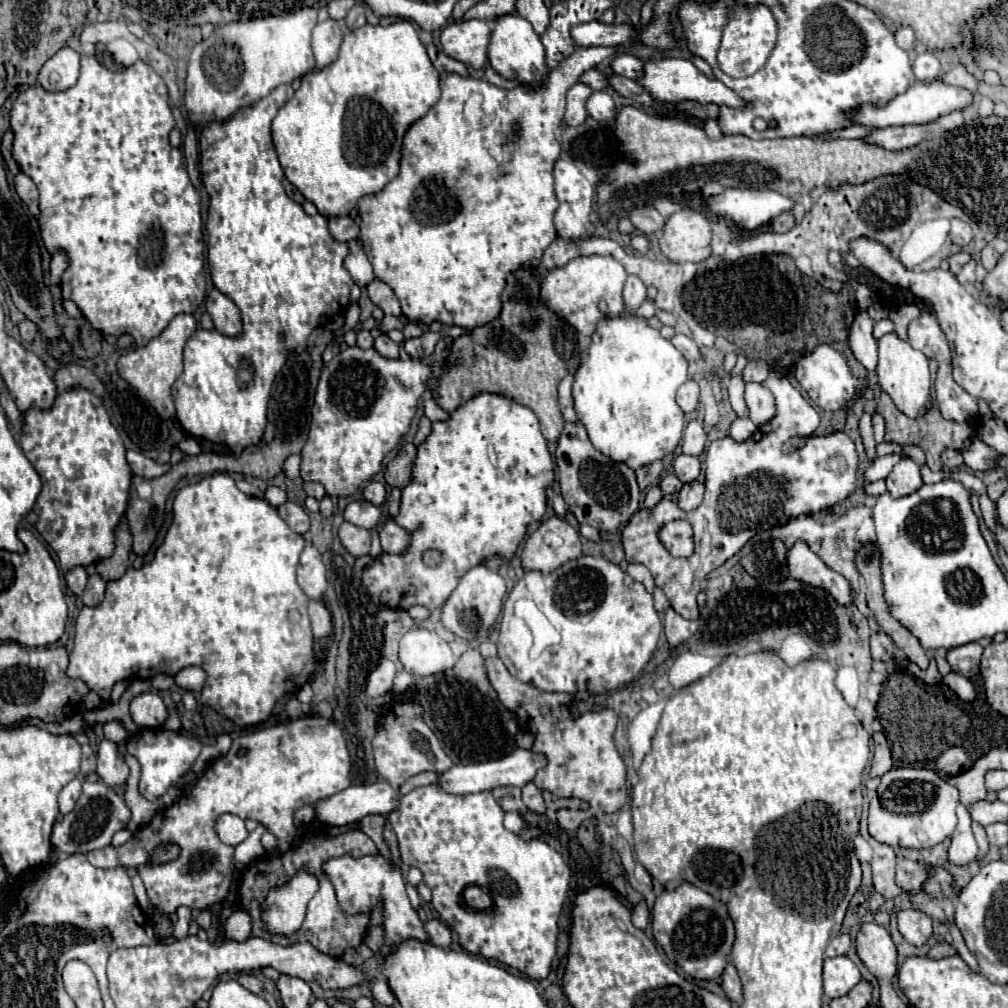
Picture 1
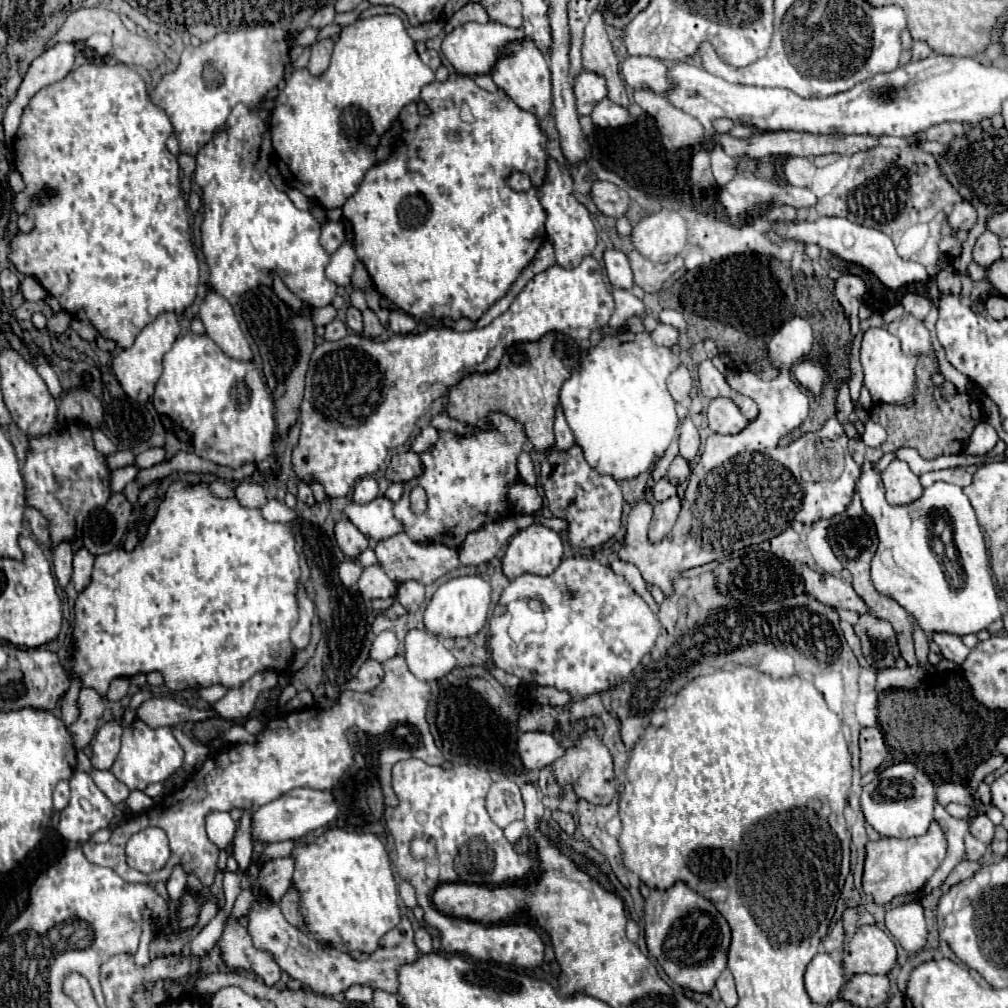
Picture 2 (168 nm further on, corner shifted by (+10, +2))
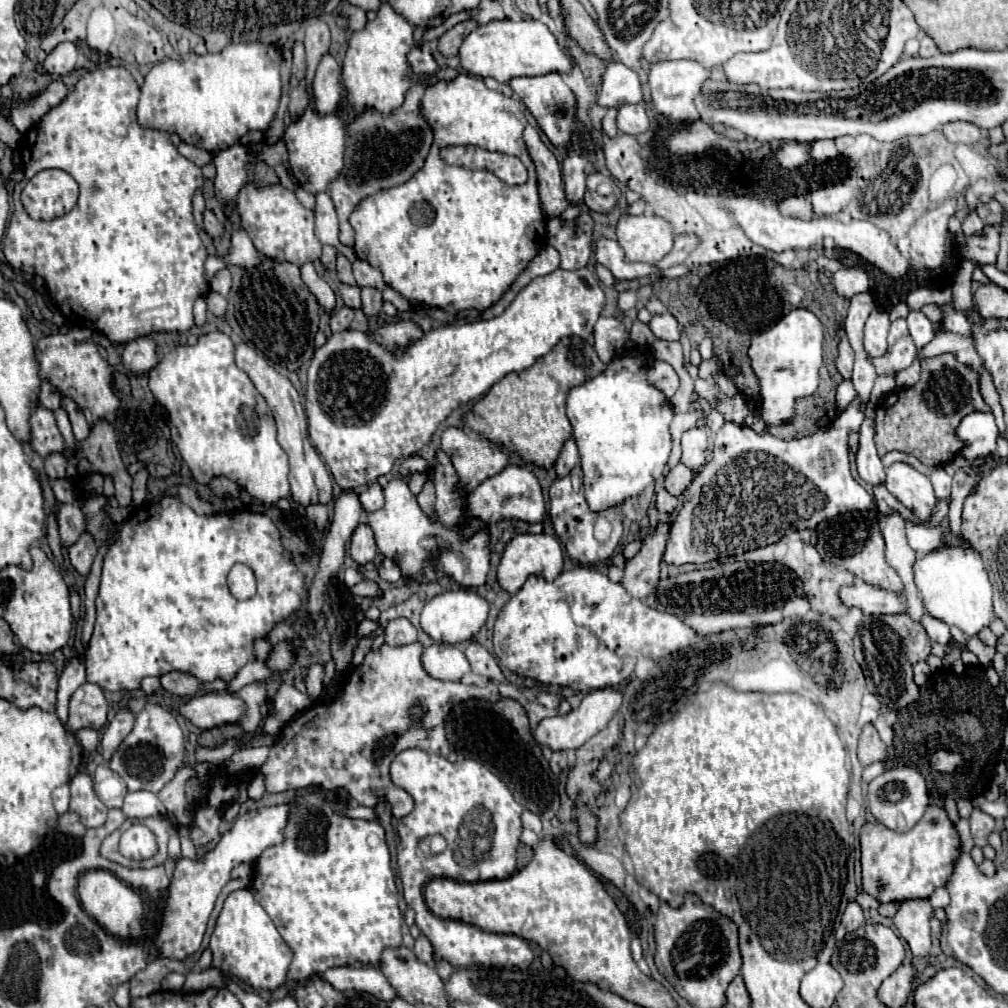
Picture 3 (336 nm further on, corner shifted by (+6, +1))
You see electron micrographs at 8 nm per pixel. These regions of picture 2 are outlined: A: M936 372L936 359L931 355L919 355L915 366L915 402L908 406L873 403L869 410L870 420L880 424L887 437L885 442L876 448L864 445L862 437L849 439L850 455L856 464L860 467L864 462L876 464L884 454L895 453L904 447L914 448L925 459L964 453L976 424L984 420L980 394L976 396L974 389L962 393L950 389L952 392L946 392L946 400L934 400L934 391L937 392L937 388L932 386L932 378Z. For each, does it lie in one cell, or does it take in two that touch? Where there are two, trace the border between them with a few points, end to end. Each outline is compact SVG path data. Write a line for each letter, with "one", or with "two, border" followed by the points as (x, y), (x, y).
A: one

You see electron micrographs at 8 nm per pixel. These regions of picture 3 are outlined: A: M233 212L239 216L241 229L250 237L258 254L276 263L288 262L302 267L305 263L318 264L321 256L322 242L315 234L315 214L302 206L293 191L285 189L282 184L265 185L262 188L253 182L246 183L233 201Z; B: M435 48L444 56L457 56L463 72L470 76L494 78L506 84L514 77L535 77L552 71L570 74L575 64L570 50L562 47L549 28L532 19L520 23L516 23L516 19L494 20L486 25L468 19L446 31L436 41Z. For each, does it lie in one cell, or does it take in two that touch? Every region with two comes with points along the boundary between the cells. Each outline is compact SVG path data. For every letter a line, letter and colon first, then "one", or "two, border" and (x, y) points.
A: one
B: two, border (479, 25), (461, 41), (457, 55)

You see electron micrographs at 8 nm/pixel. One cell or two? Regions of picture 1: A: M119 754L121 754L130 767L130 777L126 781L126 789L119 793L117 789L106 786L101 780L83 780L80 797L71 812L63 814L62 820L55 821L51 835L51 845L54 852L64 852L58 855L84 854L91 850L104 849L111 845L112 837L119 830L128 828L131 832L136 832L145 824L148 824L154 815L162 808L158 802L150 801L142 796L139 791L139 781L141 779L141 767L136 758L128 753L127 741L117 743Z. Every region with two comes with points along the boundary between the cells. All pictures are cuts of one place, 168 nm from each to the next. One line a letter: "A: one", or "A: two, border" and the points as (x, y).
A: two, border (123, 793), (123, 799), (130, 812), (130, 817), (126, 824), (127, 827)

